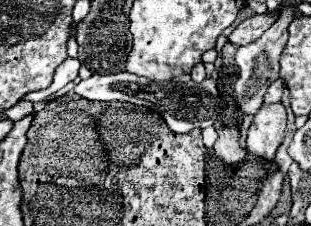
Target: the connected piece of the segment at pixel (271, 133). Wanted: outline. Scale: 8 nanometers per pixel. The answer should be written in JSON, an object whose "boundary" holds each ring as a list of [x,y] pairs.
{"boundary":[[[282,103],[262,105],[248,129],[248,139],[246,139],[248,153],[262,157],[266,161],[274,161],[274,155],[282,145],[284,135],[286,135],[284,105]]]}

